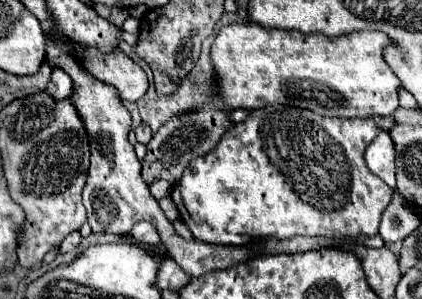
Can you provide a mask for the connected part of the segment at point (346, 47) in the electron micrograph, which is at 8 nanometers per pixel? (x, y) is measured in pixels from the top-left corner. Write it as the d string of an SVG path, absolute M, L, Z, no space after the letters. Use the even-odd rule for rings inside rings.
M243 21L243 23L229 23L229 25L223 25L219 35L215 37L215 43L211 47L211 61L213 61L213 69L215 69L215 75L217 75L217 89L219 93L217 95L211 95L211 97L217 97L221 99L229 109L259 109L259 107L265 107L265 105L293 105L293 107L301 107L301 109L309 109L309 111L315 111L317 115L323 115L323 117L379 117L379 115L393 115L395 109L397 109L397 99L399 99L399 93L397 93L397 87L399 87L399 79L393 75L393 71L387 67L387 63L383 61L383 43L387 43L387 37L381 35L381 31L371 31L371 29L365 29L365 31L353 31L349 35L339 35L339 37L327 37L327 35L321 35L321 33L301 33L301 31L285 31L285 29L267 29L267 27L261 27L261 25L255 25L253 21Z

